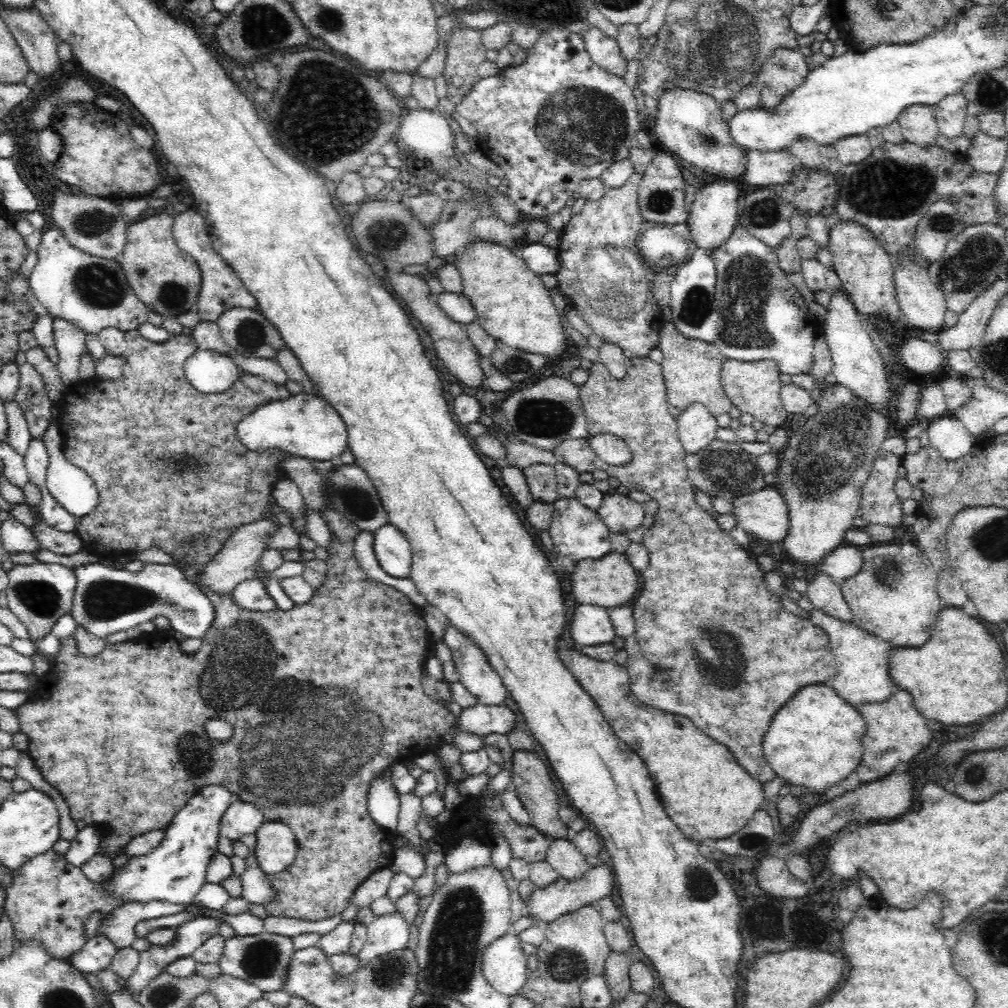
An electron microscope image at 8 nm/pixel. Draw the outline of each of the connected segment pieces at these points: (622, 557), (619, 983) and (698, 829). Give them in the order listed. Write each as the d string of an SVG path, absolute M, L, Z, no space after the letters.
M612 551L599 561L589 559L577 562L570 576L572 594L579 605L601 606L615 609L616 606L628 605L638 592L638 571L627 561L625 553Z
M611 953L604 966L605 981L611 994L611 1002L622 1002L631 990L629 968L634 958L628 953Z
M574 648L559 649L557 651L562 664L572 673L572 676L580 683L586 694L592 697L596 706L601 710L605 721L613 728L616 736L625 742L632 750L638 752L638 756L644 760L650 778L656 784L656 792L666 808L668 816L676 822L676 826L686 834L686 838L696 840L700 844L706 839L715 842L729 838L740 831L754 818L756 812L765 805L763 784L752 778L734 760L733 754L728 754L728 749L718 742L710 740L706 734L693 725L689 718L681 717L660 709L651 708L638 700L631 691L629 672L625 665L620 665L612 660L608 662L596 660L586 656Z

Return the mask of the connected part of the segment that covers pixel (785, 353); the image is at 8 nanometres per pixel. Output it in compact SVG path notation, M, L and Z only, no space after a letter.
M738 224L730 238L710 255L717 272L715 301L719 306L715 346L722 353L722 357L740 362L773 361L781 374L811 375L814 363L813 347L821 325L808 311L802 294L788 281L787 273L780 268L776 249L752 236L745 227Z

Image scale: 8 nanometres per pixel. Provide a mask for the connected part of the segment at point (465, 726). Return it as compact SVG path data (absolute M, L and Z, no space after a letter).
M478 702L472 706L463 706L462 713L455 718L457 730L478 734L485 737L489 734L506 735L520 725L517 713L508 706L482 705Z

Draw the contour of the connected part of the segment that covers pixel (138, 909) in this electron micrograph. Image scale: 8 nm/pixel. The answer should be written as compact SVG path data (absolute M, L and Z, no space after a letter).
M164 900L124 903L107 913L100 931L118 949L133 947L133 942L137 939L136 926L141 920L170 916L187 910L188 907L203 909L203 906L195 904L179 905Z

